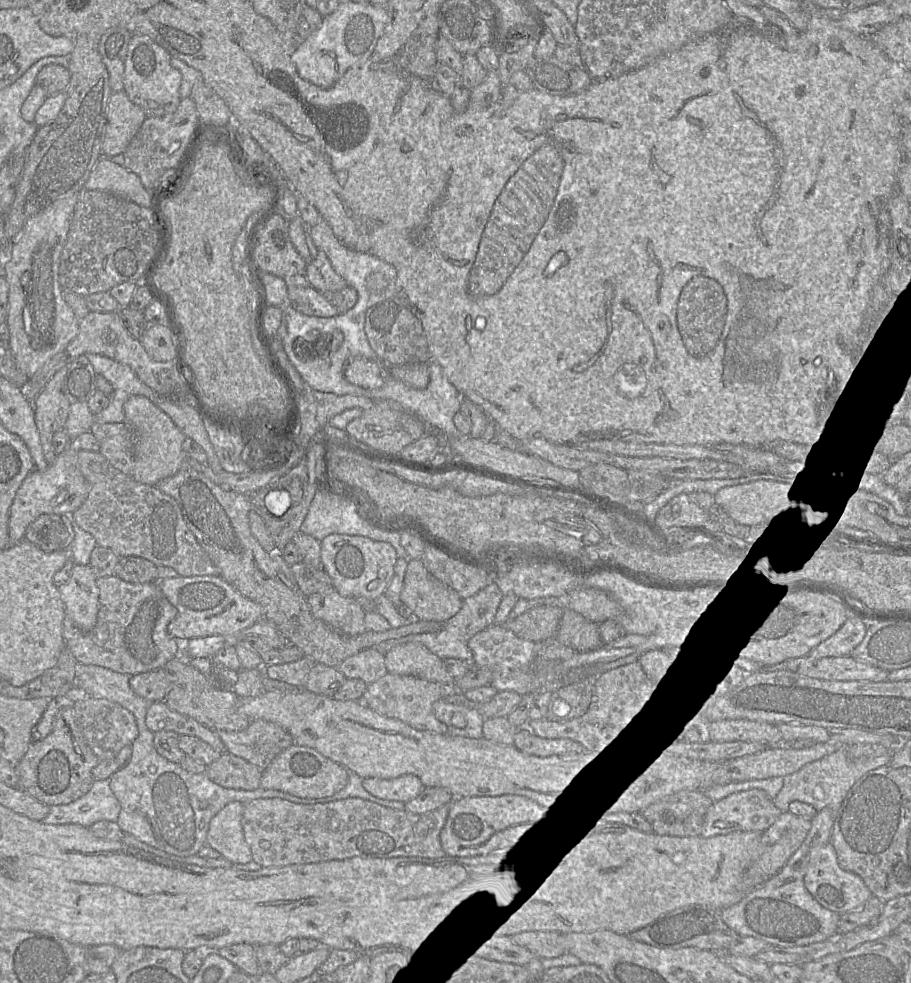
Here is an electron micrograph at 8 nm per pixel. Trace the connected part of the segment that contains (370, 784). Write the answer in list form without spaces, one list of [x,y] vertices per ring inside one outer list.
[[[412,774],[394,779],[366,778],[363,780],[363,786],[375,797],[404,803],[415,799],[426,788],[421,780]]]

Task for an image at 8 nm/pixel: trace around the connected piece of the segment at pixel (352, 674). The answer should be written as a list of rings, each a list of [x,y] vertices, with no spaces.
[[[368,648],[348,657],[336,668],[347,679],[361,679],[367,685],[388,673],[385,654],[376,648]]]

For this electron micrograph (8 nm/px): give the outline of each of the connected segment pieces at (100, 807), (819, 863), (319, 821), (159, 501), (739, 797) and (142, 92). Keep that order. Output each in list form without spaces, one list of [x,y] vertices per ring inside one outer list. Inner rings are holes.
[[[109,780],[93,781],[91,789],[84,796],[66,805],[50,806],[49,814],[42,820],[45,824],[76,824],[89,828],[98,821],[117,822],[121,805],[110,789]]]
[[[831,842],[811,851],[804,884],[819,904],[838,914],[859,909],[873,895],[859,875],[839,865],[836,850]]]
[[[261,798],[242,804],[245,841],[251,849],[253,861],[262,867],[285,867],[353,857],[436,859],[446,856],[440,835],[451,804],[423,814],[399,811],[362,798],[317,804],[294,803],[282,798]]]
[[[79,450],[78,464],[91,489],[86,500],[71,514],[71,517],[95,538],[97,545],[109,548],[119,557],[138,556],[153,562],[157,567],[171,567],[183,577],[220,575],[219,569],[188,528],[174,498],[163,493],[155,485],[135,481],[132,476],[115,468],[100,452]]]
[[[748,789],[734,792],[713,804],[708,808],[700,836],[711,837],[724,835],[734,831],[758,831],[762,832],[771,826],[781,814],[773,800],[767,793],[760,789]]]
[[[133,34],[128,45],[124,69],[124,91],[143,109],[147,117],[160,117],[176,111],[182,98],[179,94],[181,73],[170,63],[170,53],[150,37]]]

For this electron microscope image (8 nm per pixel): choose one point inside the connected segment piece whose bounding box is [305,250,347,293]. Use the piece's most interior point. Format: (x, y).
(320, 273)

